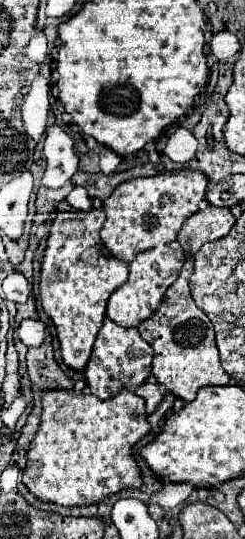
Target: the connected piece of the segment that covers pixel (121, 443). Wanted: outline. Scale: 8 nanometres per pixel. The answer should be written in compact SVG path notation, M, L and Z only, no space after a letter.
M66 389L42 393L42 419L30 443L22 483L42 501L58 505L90 505L120 489L140 487L140 471L132 457L132 445L150 431L144 399L122 389L114 397L100 399Z

